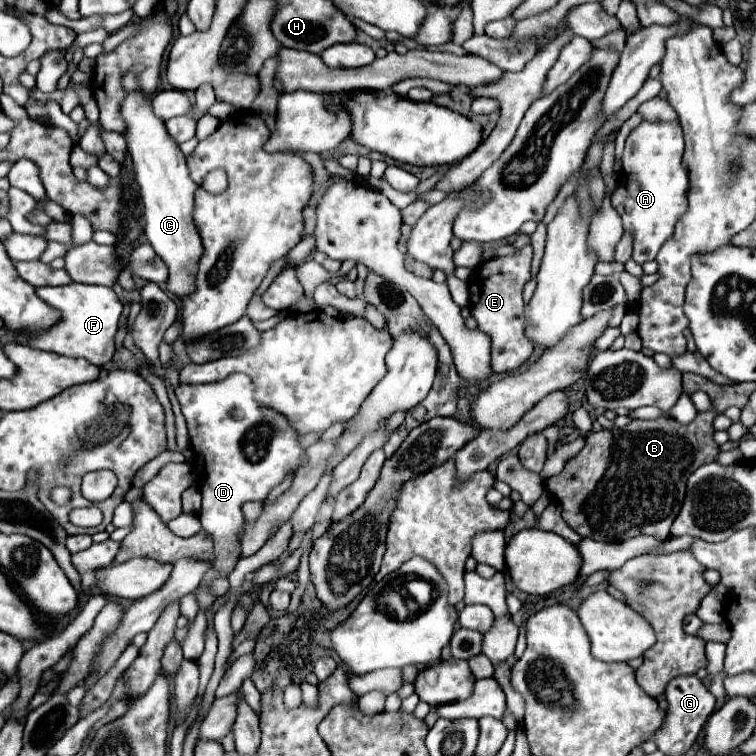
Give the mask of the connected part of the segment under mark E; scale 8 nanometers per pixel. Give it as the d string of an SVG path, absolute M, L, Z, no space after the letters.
M532 246L516 250L510 256L494 258L478 264L468 278L470 288L470 310L478 322L478 328L492 338L492 370L496 374L506 374L518 370L532 354L532 342L524 336L524 302L522 288L530 280Z

